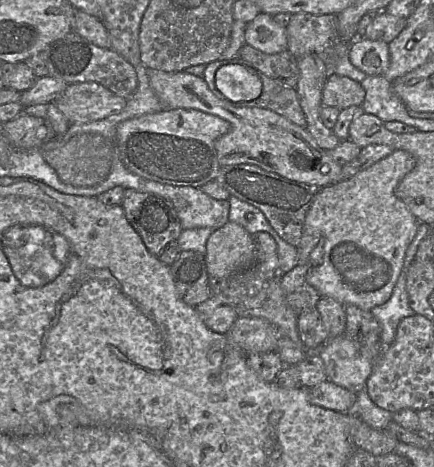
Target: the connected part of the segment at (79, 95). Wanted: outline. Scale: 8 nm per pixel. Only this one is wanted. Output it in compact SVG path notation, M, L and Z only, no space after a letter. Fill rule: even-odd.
M96 82L68 84L53 101L70 124L90 123L118 114L127 102Z

